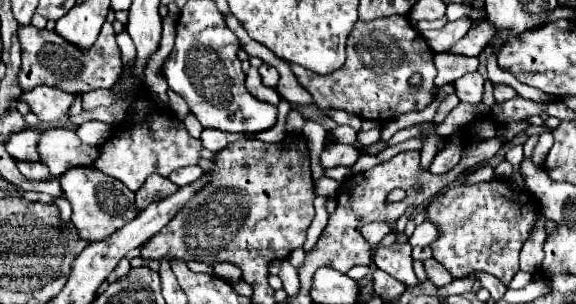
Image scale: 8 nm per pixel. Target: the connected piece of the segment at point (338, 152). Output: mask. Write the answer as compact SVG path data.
M327 143L323 147L323 153L321 153L321 167L323 171L327 171L329 167L337 167L337 165L355 165L359 157L359 151L353 149L351 145L343 145L343 143Z

